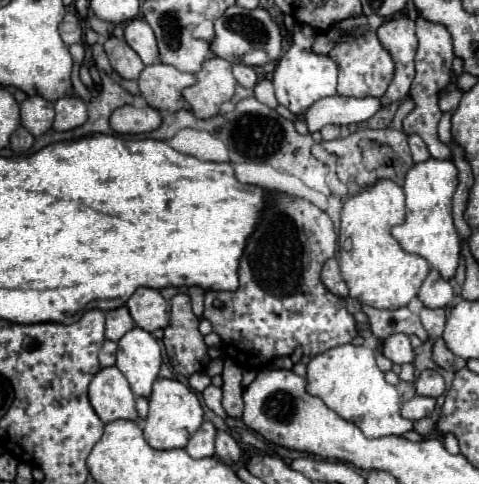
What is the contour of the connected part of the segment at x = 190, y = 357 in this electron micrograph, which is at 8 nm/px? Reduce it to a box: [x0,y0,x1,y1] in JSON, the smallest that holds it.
[164,294,208,376]

